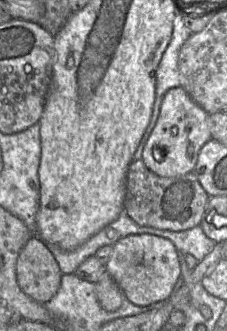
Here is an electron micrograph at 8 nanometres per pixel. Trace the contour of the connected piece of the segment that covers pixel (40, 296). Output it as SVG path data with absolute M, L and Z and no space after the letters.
M32 236L19 252L16 262L16 278L21 290L45 304L57 293L62 275L46 243Z

